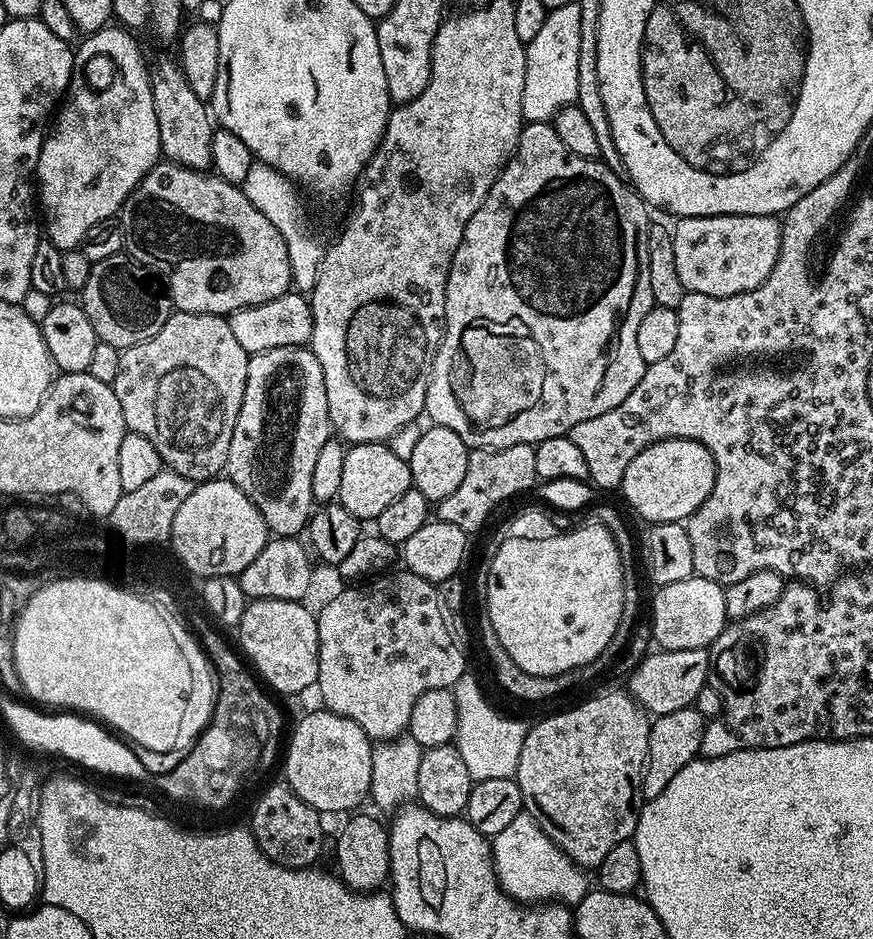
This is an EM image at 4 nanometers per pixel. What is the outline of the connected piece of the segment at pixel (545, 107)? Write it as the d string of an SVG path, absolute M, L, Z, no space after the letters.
M576 2L549 11L538 38L526 45L526 86L522 90L522 114L528 122L548 122L564 107L577 103L578 48L581 45L581 11Z

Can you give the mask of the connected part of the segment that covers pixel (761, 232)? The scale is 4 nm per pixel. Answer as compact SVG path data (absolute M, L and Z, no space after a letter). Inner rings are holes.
M685 216L675 221L674 263L678 265L678 278L682 278L685 292L733 296L754 290L766 282L770 270L778 262L782 234L781 221L774 216Z

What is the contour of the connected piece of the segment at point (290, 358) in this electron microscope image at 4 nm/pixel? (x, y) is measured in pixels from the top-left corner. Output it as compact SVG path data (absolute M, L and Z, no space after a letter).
M278 346L270 350L253 352L248 357L246 370L246 394L242 394L242 410L238 410L238 422L234 422L234 438L230 438L230 454L226 465L227 479L258 506L273 537L299 537L307 529L314 511L311 494L314 465L318 454L334 433L330 422L330 410L326 402L326 382L318 358L314 358L308 346Z

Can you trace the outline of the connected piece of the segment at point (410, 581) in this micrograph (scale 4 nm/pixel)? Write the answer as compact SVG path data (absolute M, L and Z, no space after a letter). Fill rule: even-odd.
M392 570L387 574L377 575L359 586L345 587L348 589L345 592L338 593L316 616L316 625L318 626L318 678L315 687L320 688L320 696L324 699L323 707L329 712L350 718L358 726L362 726L362 730L368 735L368 739L373 742L391 741L405 735L410 722L410 710L414 710L414 702L418 702L418 698L422 698L422 694L426 694L426 690L451 688L458 682L458 678L466 675L466 668L464 668L464 662L466 663L465 651L454 644L453 630L446 619L445 609L441 605L437 585L413 572L396 571Z

